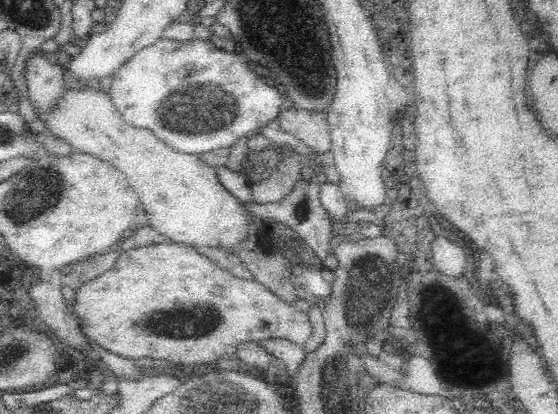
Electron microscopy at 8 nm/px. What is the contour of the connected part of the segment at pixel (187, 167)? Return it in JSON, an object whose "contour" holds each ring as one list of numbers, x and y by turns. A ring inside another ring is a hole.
{"contour":[[85,84,79,85,78,87,72,89,65,88,61,103,59,103,59,105,57,105,57,107,55,107,51,113,47,113,47,115,41,115,40,119,41,121,45,122,48,131,50,131,52,135,57,135,58,139,61,139,67,144,71,145,74,151,89,154,96,158,99,157,99,159,103,159,104,162,115,166,119,172,127,177,132,189,138,193,139,203,141,203,145,209,144,221,149,219,149,225,153,228,153,230,165,236,167,241,169,241,169,239,171,239,171,241,177,241,177,243,179,243,179,241,183,241,183,245,193,245,193,247,195,247,195,245,207,245,207,247,213,247,213,249,219,249,234,254,238,248,243,248,240,247,240,245,248,240,248,228,251,227,249,225,253,223,250,218,251,215,248,213,247,208,244,206,243,202,239,201,232,193,229,193,229,191,223,187,223,184,217,177,216,168,209,166,209,164,201,160,198,154,184,154,175,151,147,129,136,129,135,127,128,125,121,117,121,114,117,111,117,108,113,105,110,96,99,91,97,86,87,86]]}

